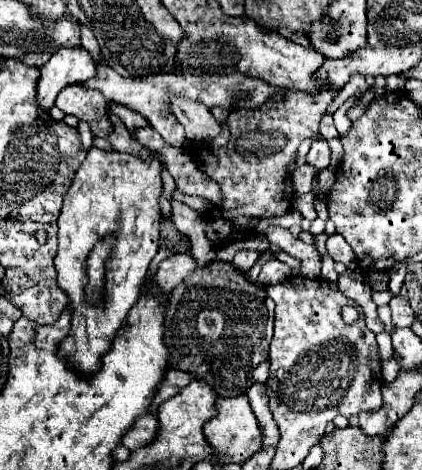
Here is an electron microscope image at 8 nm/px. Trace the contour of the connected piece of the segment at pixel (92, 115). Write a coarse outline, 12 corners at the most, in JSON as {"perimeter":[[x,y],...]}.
{"perimeter":[[66,87],[56,107],[92,127],[94,137],[106,137],[100,123],[110,125],[100,91]]}

